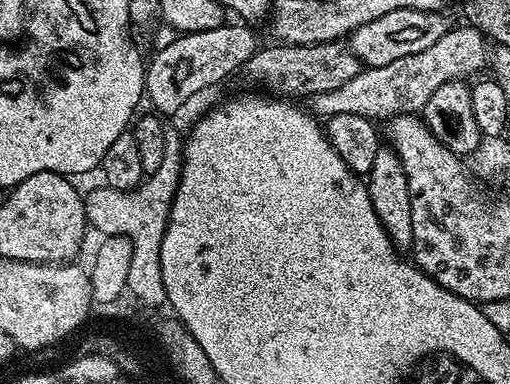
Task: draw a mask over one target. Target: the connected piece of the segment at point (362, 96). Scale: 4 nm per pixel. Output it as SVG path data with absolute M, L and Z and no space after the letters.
M469 24L451 27L444 36L436 39L428 51L420 51L416 55L404 55L404 59L396 59L384 67L375 69L366 67L336 91L328 91L330 97L318 97L318 109L322 109L319 118L329 119L336 113L348 115L364 115L371 119L389 118L399 111L421 111L432 99L438 87L455 79L469 78L469 73L478 73L488 65L487 38L482 30Z

